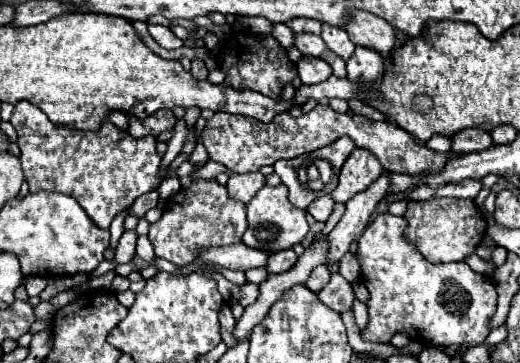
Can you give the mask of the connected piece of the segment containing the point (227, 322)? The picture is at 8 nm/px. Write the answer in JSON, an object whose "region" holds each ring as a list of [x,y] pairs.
{"region":[[[227,303],[221,305],[221,311],[219,311],[219,323],[221,323],[221,337],[223,341],[227,343],[227,347],[233,347],[235,339],[233,339],[233,327],[235,327],[235,317],[231,313],[231,307]]]}

